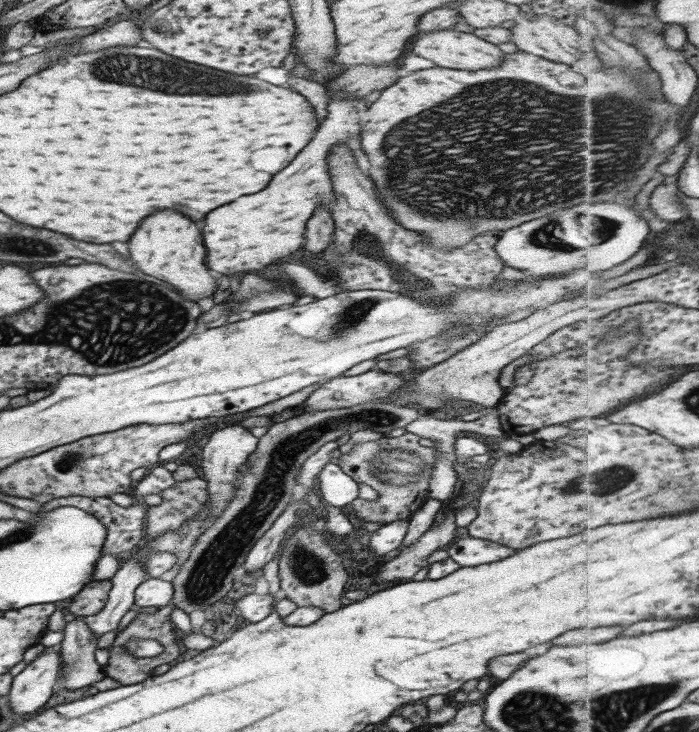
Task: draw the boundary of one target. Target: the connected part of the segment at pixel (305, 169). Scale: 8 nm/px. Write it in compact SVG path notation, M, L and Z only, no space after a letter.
M359 100L329 102L327 116L319 124L315 136L287 164L287 168L279 170L279 174L269 180L263 190L237 198L235 202L229 202L205 214L205 226L201 230L203 246L207 252L205 266L229 276L237 272L250 273L249 270L259 270L265 264L295 252L303 242L303 226L313 208L318 207L317 204L325 204L322 207L327 207L329 211L334 201L325 154L335 143L349 142L347 136L358 136L359 124L361 120L367 120L367 116L371 114L367 114L367 106Z

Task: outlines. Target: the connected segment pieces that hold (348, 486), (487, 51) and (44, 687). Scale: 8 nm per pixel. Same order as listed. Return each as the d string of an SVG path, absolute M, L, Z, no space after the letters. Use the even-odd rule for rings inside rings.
M325 463L317 473L316 486L326 505L342 507L357 498L357 483L332 463Z
M452 28L415 36L415 40L411 42L411 52L415 56L431 60L435 66L453 68L453 70L491 68L491 66L497 66L497 62L501 58L501 52L497 50L497 46L493 46L493 44L481 40L481 38L475 38L473 34L465 34L465 32L455 31Z
M57 646L43 647L43 650L25 665L25 668L13 676L7 700L10 709L21 716L33 713L45 704L51 704L53 684L60 676L62 660Z

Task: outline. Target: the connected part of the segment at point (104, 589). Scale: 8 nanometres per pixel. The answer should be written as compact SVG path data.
M110 580L89 581L71 597L69 612L80 617L97 614L104 607L110 585Z

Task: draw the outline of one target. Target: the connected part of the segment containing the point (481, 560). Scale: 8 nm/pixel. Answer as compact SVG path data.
M471 537L453 539L451 544L447 545L446 552L448 557L460 567L487 564L487 562L503 560L513 554L513 550L496 542Z

